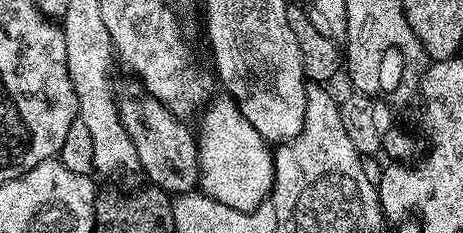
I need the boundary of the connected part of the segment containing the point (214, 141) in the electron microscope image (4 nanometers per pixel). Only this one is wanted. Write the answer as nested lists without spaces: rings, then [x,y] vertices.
[[[226,96],[216,97],[202,111],[198,119],[203,131],[198,131],[199,185],[198,189],[221,204],[238,210],[256,210],[262,202],[268,201],[271,187],[275,184],[275,159],[268,143],[241,116],[234,101]]]

